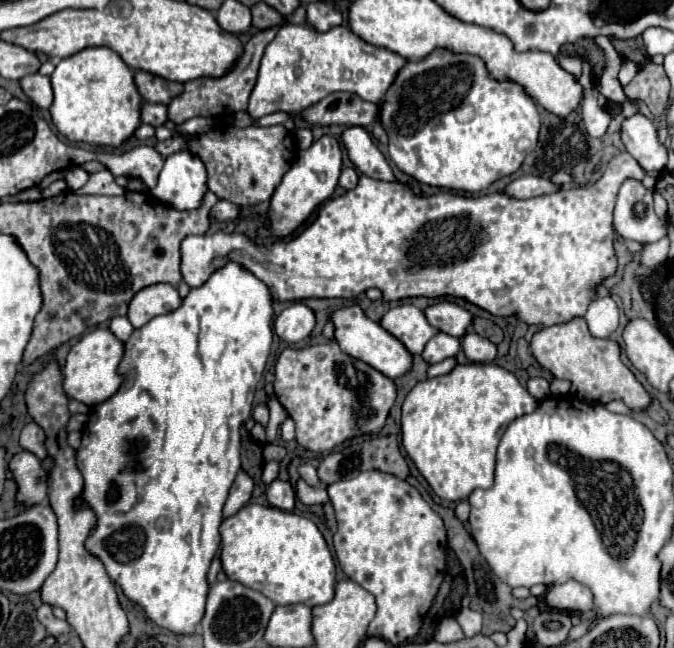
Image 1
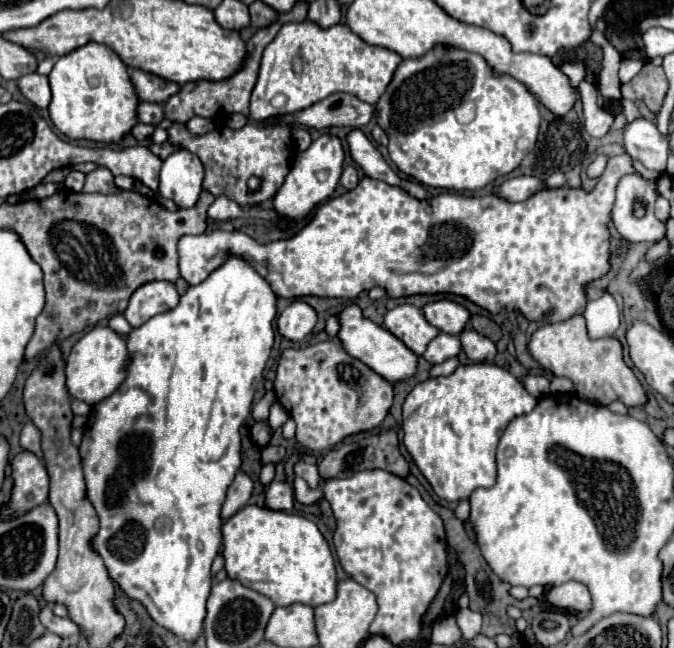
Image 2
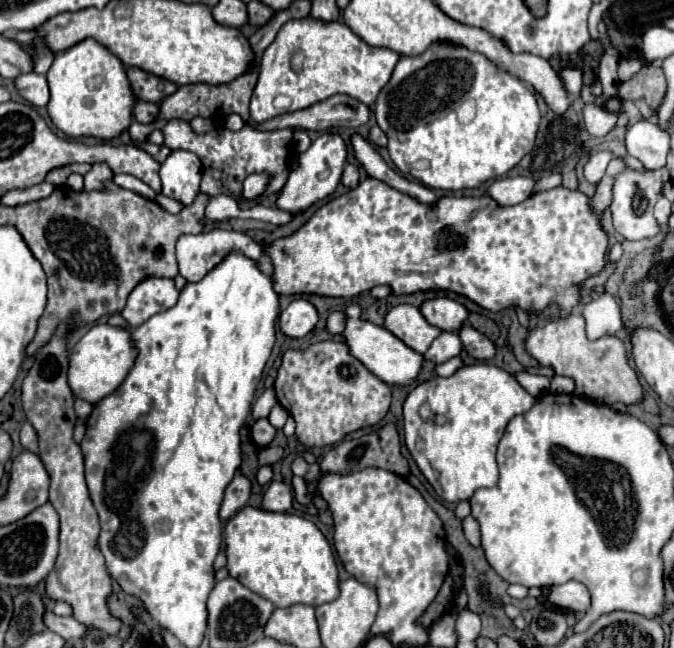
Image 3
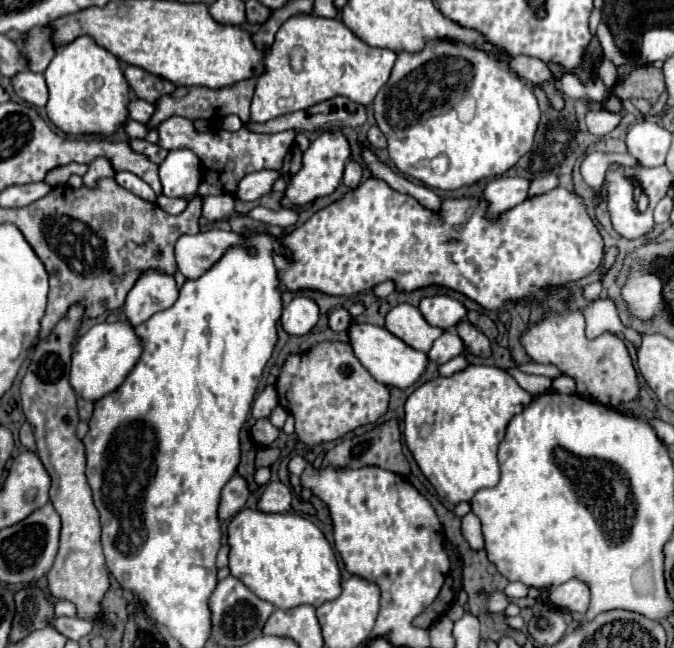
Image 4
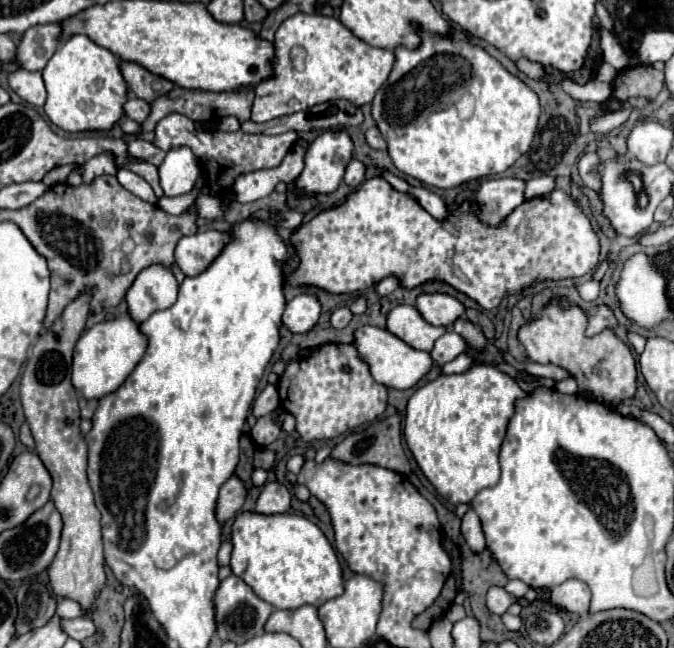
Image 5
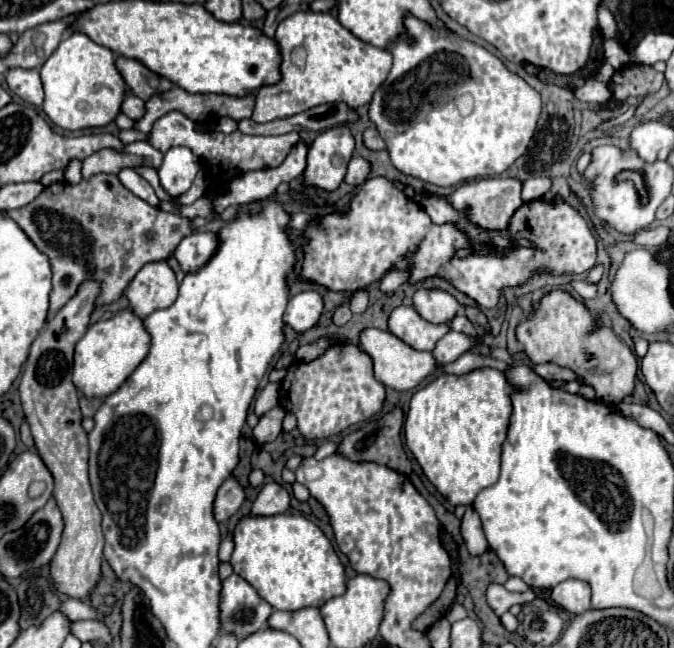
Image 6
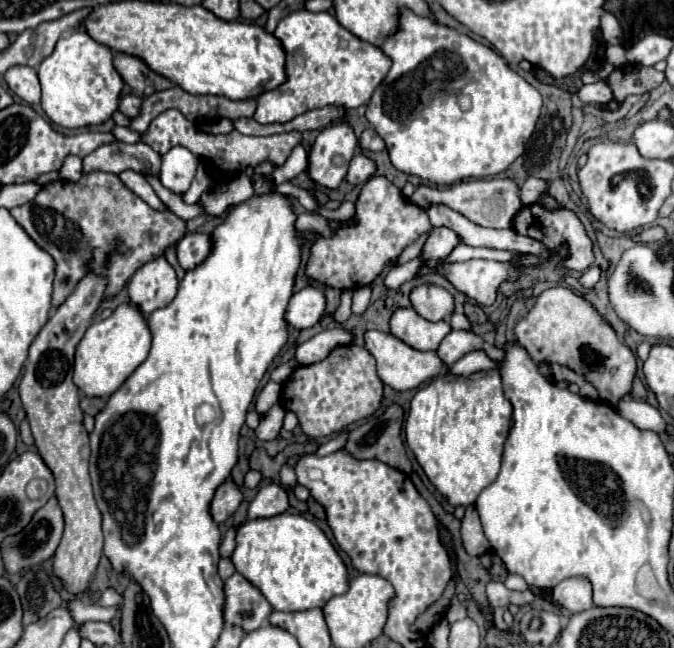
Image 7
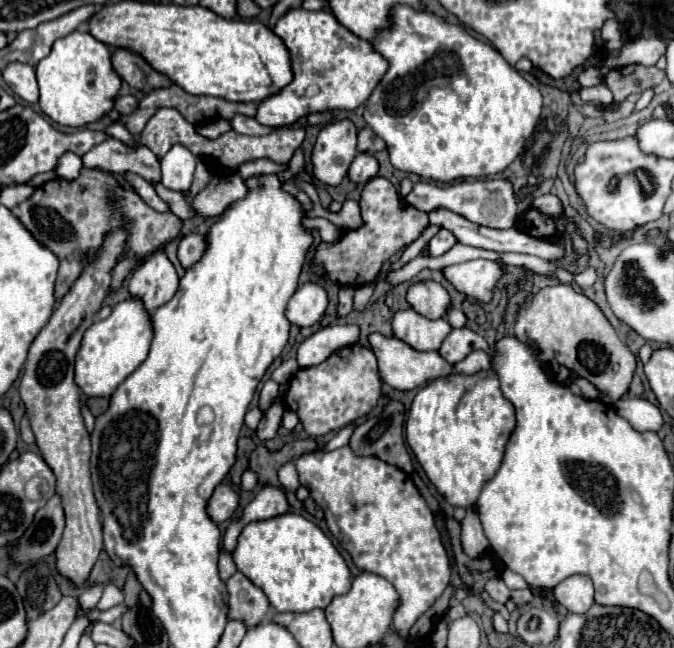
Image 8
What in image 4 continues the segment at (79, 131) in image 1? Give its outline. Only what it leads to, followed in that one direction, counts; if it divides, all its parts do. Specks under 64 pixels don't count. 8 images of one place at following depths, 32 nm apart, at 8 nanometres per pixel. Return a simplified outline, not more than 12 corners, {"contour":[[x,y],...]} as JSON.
{"contour":[[90,36],[44,70],[46,114],[66,134],[128,120],[120,60]]}

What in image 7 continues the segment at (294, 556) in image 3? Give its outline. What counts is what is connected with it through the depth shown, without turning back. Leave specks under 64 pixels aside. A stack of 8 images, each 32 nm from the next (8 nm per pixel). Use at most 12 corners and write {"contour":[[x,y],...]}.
{"contour":[[300,514],[248,520],[232,554],[280,612],[324,608],[348,568]]}

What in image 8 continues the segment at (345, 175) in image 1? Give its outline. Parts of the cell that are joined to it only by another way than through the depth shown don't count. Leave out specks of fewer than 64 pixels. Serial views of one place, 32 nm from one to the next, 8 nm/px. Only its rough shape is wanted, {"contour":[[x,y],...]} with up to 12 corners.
{"contour":[[356,154],[348,178],[364,184],[378,174],[378,160]]}

